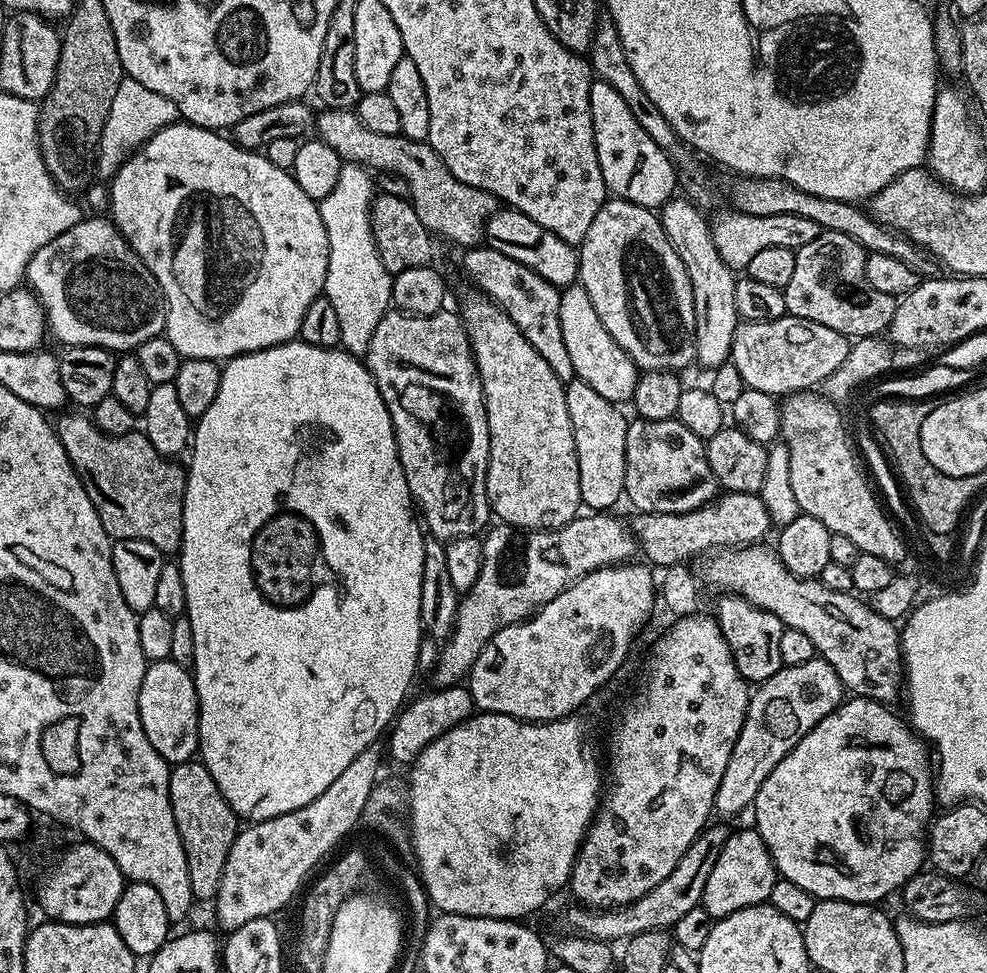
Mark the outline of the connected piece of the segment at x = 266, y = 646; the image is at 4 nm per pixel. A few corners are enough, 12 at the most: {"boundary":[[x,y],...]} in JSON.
{"boundary":[[223,365],[178,553],[198,756],[318,798],[420,660],[368,365]]}

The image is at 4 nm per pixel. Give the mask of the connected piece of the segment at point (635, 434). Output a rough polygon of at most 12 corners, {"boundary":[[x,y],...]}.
{"boundary":[[633,419],[624,496],[636,512],[689,512],[718,485],[682,422]]}

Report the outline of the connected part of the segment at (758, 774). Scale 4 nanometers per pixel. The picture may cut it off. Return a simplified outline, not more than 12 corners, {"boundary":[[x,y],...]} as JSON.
{"boundary":[[822,658],[751,693],[715,815],[758,790],[846,689]]}

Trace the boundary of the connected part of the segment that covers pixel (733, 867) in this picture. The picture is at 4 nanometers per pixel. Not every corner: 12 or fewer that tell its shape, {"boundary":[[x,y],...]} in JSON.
{"boundary":[[755,827],[733,831],[702,906],[712,917],[763,904],[777,879]]}

